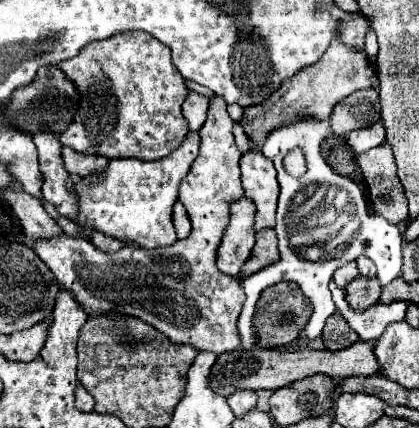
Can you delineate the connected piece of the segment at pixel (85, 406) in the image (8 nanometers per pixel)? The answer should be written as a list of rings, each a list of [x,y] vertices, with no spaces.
[[[82,386],[76,388],[76,408],[80,412],[92,412],[92,408],[94,408],[94,398]]]

